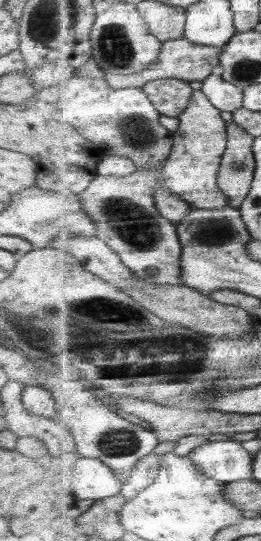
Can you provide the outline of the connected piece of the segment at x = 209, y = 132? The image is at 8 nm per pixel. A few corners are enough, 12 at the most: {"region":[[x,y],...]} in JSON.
{"region":[[202,90],[158,167],[80,194],[98,237],[149,283],[184,284],[178,226],[156,192],[230,206],[229,144]]}

